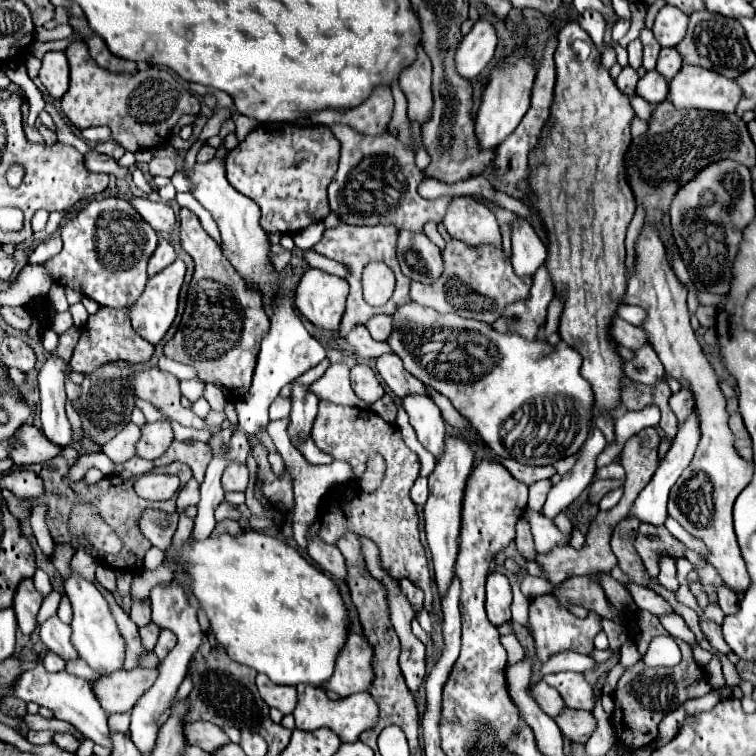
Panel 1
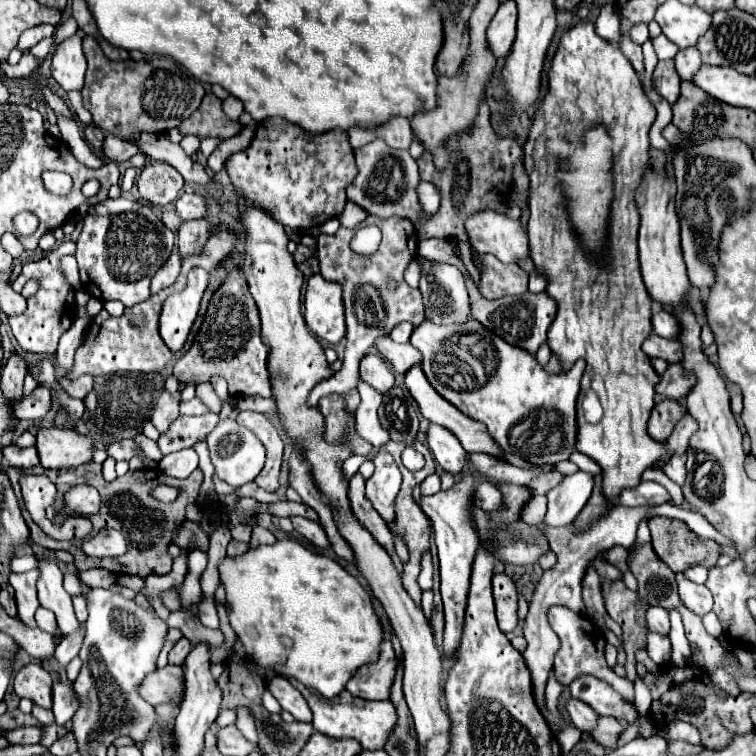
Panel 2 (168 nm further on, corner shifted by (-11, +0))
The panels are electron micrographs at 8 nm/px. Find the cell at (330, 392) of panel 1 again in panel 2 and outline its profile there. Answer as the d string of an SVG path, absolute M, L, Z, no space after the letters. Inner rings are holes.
M369 215L359 227L365 225L377 225L383 233L383 241L373 255L359 255L353 253L349 247L349 241L355 233L355 229L339 227L333 235L319 235L317 237L317 257L321 265L321 277L333 283L339 283L343 289L343 303L345 303L345 319L347 319L347 345L345 345L345 359L341 371L337 371L331 379L321 381L309 395L309 403L317 405L317 399L323 395L339 393L347 395L347 391L357 389L359 379L359 361L361 357L375 347L377 337L385 337L393 331L395 325L409 321L413 325L423 323L423 303L419 289L411 289L405 279L403 271L407 269L409 261L417 253L417 231L409 219L403 217L387 217L379 219L375 215ZM395 281L395 289L389 287L389 283Z

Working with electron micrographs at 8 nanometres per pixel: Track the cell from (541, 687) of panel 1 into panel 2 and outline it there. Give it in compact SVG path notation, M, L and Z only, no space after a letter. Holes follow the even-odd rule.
M567 699L565 703L565 711L569 715L569 719L575 723L577 729L589 733L597 727L597 719L599 719L599 713L593 711L587 703L579 701L579 699Z

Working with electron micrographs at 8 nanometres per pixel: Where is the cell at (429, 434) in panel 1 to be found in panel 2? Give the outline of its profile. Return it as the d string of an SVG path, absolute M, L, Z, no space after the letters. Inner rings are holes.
M431 423L429 425L429 433L427 433L427 441L429 441L431 453L433 453L435 461L437 461L437 465L443 471L447 471L451 475L459 475L463 471L467 453L461 447L459 439L451 431Z

